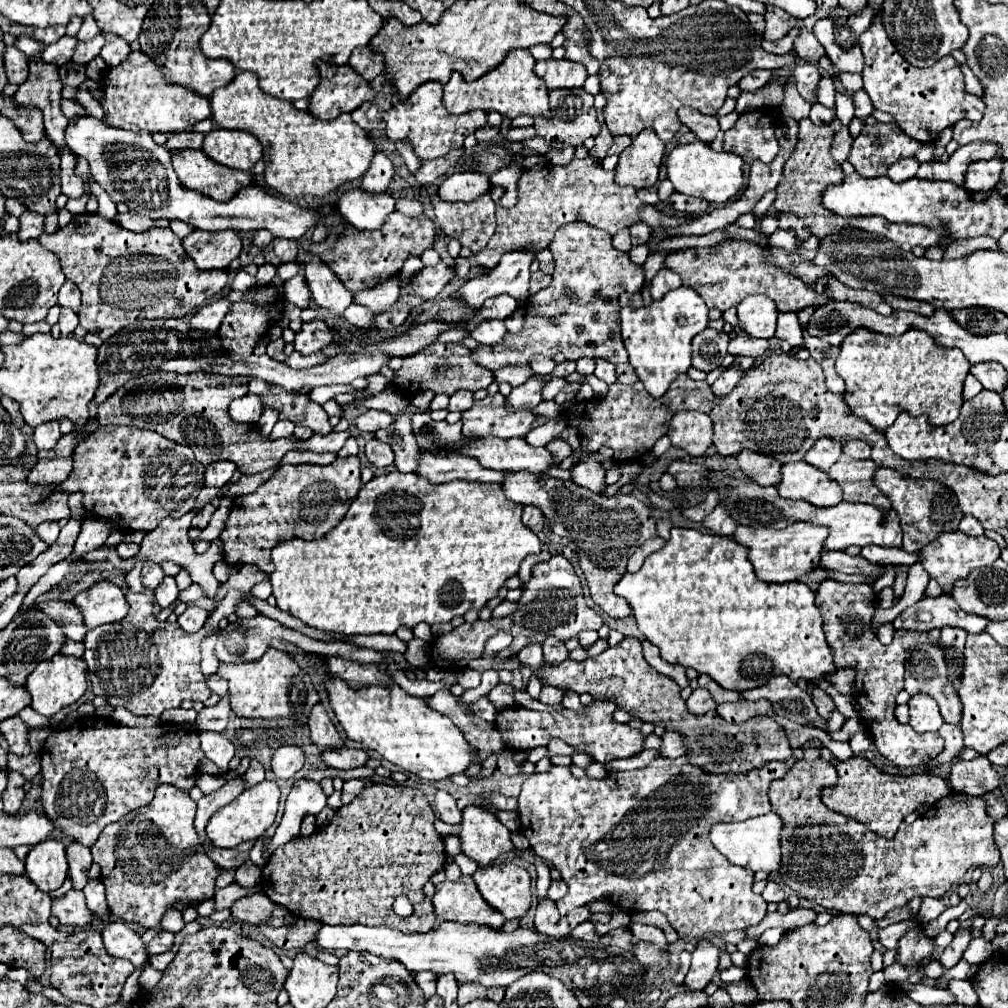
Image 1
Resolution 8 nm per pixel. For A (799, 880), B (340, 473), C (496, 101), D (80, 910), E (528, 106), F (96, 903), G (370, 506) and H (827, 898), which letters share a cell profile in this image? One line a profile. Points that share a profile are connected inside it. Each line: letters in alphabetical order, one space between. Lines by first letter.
A H
B
C E
D
F
G

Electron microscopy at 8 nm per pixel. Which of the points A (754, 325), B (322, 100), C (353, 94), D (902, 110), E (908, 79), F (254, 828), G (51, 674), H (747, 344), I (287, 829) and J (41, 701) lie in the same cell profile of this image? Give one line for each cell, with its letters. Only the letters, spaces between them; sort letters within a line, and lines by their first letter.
A
B C
D E
F
G J
H
I

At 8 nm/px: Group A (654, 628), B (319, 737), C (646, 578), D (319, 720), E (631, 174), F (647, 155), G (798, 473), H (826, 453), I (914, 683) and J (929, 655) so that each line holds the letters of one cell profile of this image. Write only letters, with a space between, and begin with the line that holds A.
A C
B D
E F
G
H
I J

